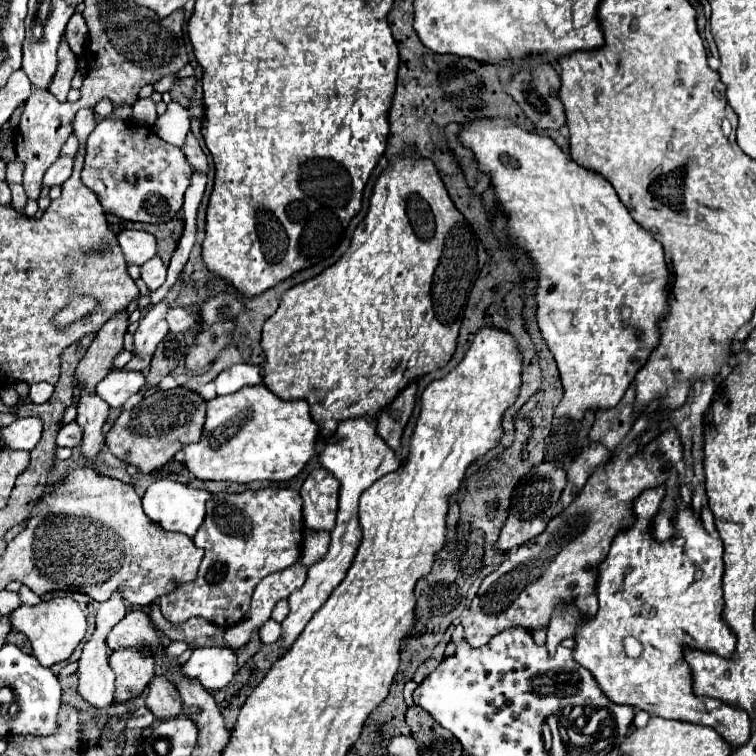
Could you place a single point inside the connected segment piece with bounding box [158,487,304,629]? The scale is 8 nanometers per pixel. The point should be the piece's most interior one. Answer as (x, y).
(246, 536)

